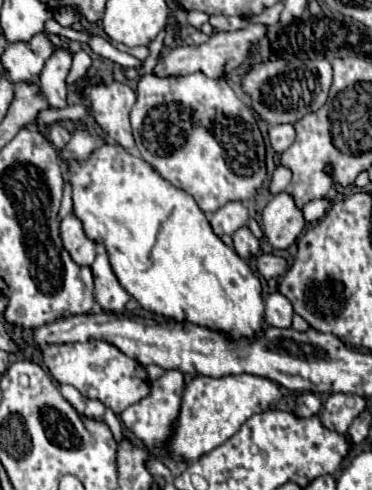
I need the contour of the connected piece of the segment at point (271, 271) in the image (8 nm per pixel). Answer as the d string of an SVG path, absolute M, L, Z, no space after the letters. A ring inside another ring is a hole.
M261 254L257 256L257 270L263 274L265 280L281 278L281 274L285 274L287 270L287 262L285 258L275 256L275 254Z

